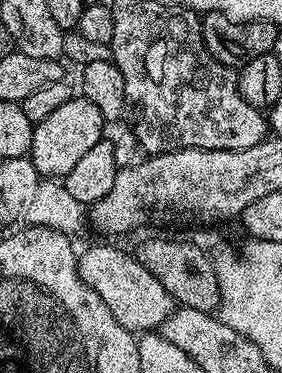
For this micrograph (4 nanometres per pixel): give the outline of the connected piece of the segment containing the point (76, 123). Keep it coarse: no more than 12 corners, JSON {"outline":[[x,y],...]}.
{"outline":[[73,97],[32,128],[41,177],[68,175],[105,138],[93,103]]}

